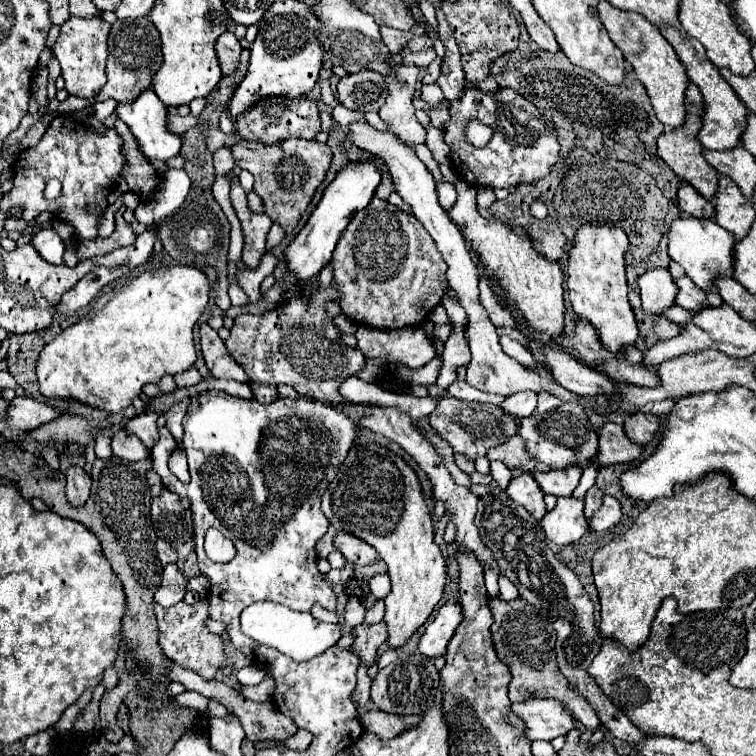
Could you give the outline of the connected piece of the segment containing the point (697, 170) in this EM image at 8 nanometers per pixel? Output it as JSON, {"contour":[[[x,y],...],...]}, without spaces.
{"contour":[[[688,83],[686,87],[686,99],[684,99],[684,107],[686,107],[686,121],[684,125],[662,133],[658,137],[658,155],[666,161],[666,165],[684,181],[688,181],[692,187],[696,187],[708,201],[714,201],[716,195],[716,185],[718,185],[718,171],[708,165],[708,161],[702,157],[702,145],[696,139],[696,133],[700,131],[702,125],[702,95],[700,89],[694,83]]]}

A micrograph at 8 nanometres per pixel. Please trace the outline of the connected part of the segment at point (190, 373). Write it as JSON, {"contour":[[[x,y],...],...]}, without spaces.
{"contour":[[[190,367],[190,369],[184,371],[184,373],[176,373],[176,375],[174,375],[174,381],[176,381],[178,387],[192,387],[192,385],[200,383],[202,377],[200,377],[200,373],[198,373],[196,367]]]}

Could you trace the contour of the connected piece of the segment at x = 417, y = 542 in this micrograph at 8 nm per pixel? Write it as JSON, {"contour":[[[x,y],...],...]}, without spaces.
{"contour":[[[370,443],[370,445],[354,445],[346,457],[346,461],[340,465],[336,479],[328,485],[326,493],[322,495],[322,511],[330,519],[330,523],[338,531],[352,533],[354,537],[370,543],[380,559],[388,565],[388,577],[392,583],[390,593],[386,595],[386,613],[384,623],[388,629],[388,647],[398,649],[406,645],[406,641],[416,633],[420,625],[426,623],[438,601],[442,599],[444,583],[446,583],[446,563],[442,557],[440,547],[434,543],[434,527],[432,527],[432,509],[428,507],[416,473],[390,449]]]}

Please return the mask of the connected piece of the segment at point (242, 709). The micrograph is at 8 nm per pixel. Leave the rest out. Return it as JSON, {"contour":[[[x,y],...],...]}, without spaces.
{"contour":[[[172,663],[172,681],[180,681],[182,685],[186,685],[188,691],[198,691],[200,695],[204,695],[204,697],[208,697],[208,699],[216,699],[216,701],[220,701],[224,707],[228,707],[232,713],[236,713],[238,719],[240,719],[240,723],[242,723],[242,727],[244,727],[244,731],[246,731],[246,739],[250,739],[250,741],[254,741],[254,743],[256,743],[256,741],[264,741],[264,739],[284,741],[284,739],[288,739],[290,735],[294,735],[294,733],[298,731],[298,727],[294,725],[294,721],[292,721],[290,717],[282,715],[272,701],[254,703],[254,701],[242,697],[234,687],[228,687],[228,685],[222,683],[222,681],[216,681],[216,679],[206,681],[206,679],[202,679],[202,677],[200,677],[198,673],[194,673],[194,671],[180,669],[176,663]]]}

